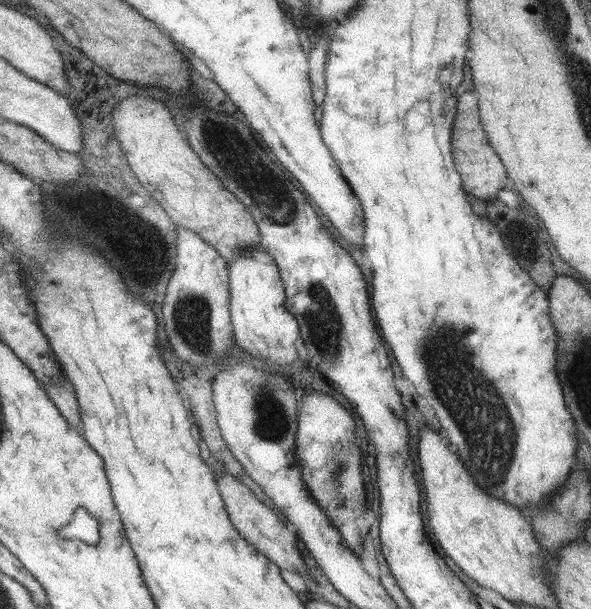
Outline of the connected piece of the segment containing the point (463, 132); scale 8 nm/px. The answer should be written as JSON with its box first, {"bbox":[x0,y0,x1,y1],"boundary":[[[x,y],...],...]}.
{"bbox":[451,90,507,201],"boundary":[[[461,90],[456,93],[457,104],[451,131],[451,152],[455,170],[459,173],[461,185],[465,192],[486,201],[497,197],[498,191],[506,187],[507,173],[487,140],[481,126],[477,97],[473,91]]]}

